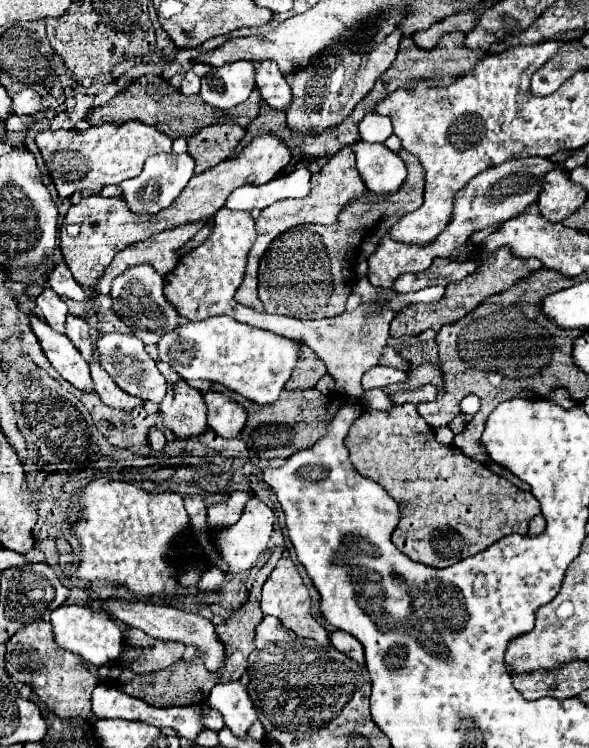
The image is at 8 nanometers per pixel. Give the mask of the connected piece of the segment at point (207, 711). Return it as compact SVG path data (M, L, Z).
M202 708L202 728L204 730L214 730L214 732L218 732L218 730L222 730L224 728L224 718L218 714L218 710L212 710L212 708Z

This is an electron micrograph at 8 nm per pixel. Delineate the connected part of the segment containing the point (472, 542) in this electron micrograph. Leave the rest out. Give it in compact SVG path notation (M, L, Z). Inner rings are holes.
M414 404L392 406L388 410L366 410L352 424L346 446L354 468L362 476L382 484L384 490L398 502L402 518L392 534L392 540L414 562L432 568L446 568L486 550L490 544L508 534L526 534L530 518L540 512L538 500L530 492L522 492L506 478L498 478L482 462L468 458L456 446L436 442L434 430L420 418Z

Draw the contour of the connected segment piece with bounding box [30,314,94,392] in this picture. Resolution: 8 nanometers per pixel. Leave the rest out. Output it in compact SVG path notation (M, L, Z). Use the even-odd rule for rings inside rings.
M30 314L32 320L32 330L40 340L40 346L50 360L50 364L58 370L58 374L70 382L74 388L82 392L94 392L94 384L90 378L90 366L88 362L80 356L80 352L70 344L64 334L54 332L44 320L36 318Z

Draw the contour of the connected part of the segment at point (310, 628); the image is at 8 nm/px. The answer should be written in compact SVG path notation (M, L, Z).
M280 558L272 574L268 576L264 588L262 588L262 602L260 608L264 614L276 616L288 630L292 630L300 638L312 638L318 644L328 644L328 632L324 626L320 626L312 614L310 614L310 594L308 588L302 582L302 576L298 574L294 562L290 558Z

